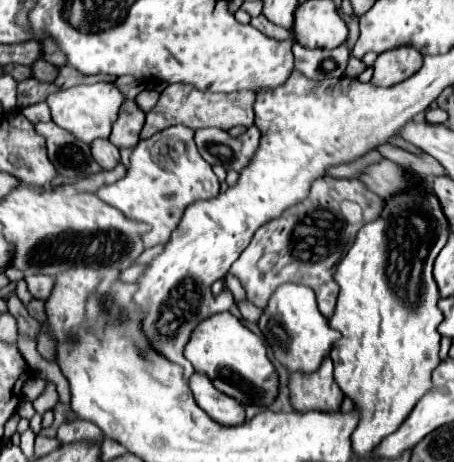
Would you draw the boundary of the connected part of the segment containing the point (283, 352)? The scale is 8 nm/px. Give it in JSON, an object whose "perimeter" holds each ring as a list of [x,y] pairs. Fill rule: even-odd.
{"perimeter":[[[302,284],[278,286],[276,292],[270,296],[266,308],[262,310],[258,326],[266,342],[274,350],[276,360],[282,362],[290,372],[296,372],[296,370],[314,372],[320,366],[320,362],[330,354],[332,342],[340,338],[340,332],[332,330],[328,326],[328,320],[320,314],[312,288]]]}

